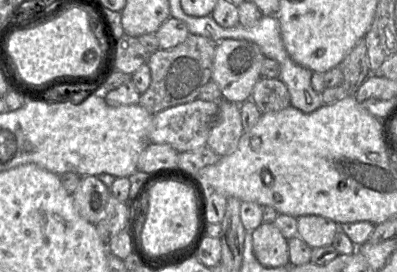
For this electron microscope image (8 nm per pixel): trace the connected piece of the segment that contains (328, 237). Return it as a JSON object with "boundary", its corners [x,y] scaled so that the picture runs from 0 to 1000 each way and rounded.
{"boundary":[[[801,790],[748,801],[748,864],[786,915],[836,901],[854,849],[854,824]]]}

